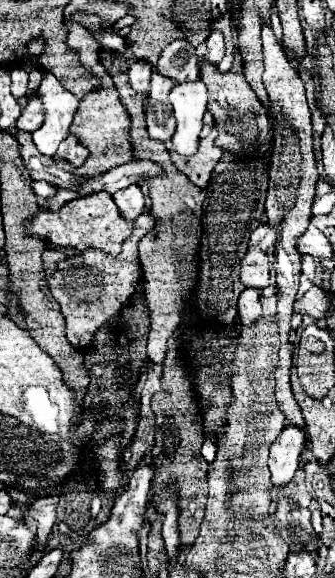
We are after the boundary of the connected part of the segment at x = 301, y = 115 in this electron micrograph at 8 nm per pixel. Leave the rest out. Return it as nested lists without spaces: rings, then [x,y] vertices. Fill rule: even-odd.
[[[264,24],[262,28],[262,42],[264,42],[264,86],[272,102],[272,126],[274,126],[274,148],[270,158],[270,182],[268,182],[268,198],[266,198],[266,214],[268,222],[278,230],[278,242],[276,242],[276,284],[280,290],[278,300],[278,326],[280,326],[280,362],[276,370],[276,400],[280,404],[280,410],[284,412],[286,420],[290,424],[296,424],[300,430],[304,430],[304,418],[300,412],[298,402],[292,396],[290,390],[290,366],[292,366],[292,354],[288,344],[288,332],[290,332],[290,318],[292,318],[292,304],[296,300],[298,292],[298,276],[300,276],[300,252],[296,250],[296,238],[304,234],[304,230],[310,224],[310,208],[314,200],[314,188],[318,182],[316,172],[316,160],[314,160],[314,148],[312,148],[312,120],[310,120],[310,108],[306,102],[304,84],[298,76],[298,72],[290,66],[282,46],[278,44],[272,28]]]

